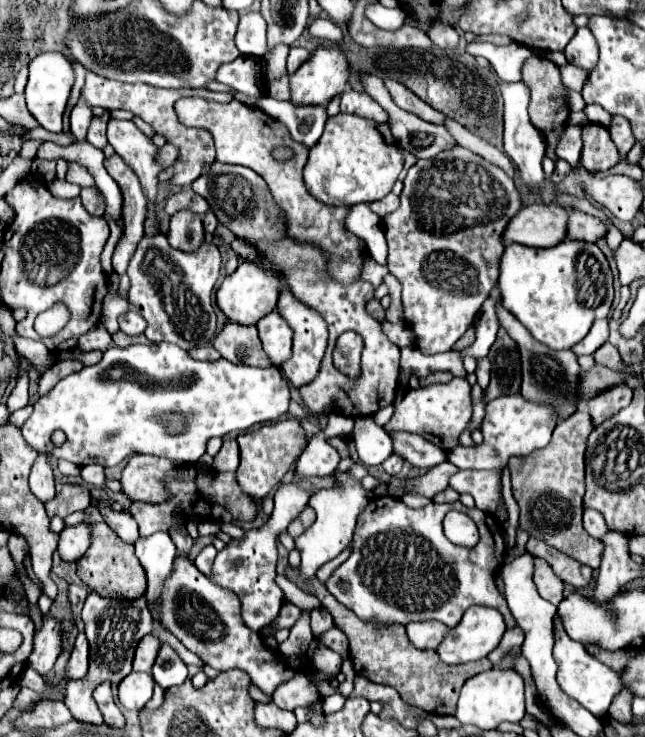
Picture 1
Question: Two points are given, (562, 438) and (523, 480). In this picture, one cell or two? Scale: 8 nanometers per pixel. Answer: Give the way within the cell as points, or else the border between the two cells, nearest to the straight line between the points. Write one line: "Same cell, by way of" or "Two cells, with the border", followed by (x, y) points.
Same cell, by way of (542, 461)

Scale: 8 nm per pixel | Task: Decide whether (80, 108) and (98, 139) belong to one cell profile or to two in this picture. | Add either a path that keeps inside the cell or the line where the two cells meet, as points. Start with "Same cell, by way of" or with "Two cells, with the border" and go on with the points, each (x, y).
Two cells, with the border (86, 141), (88, 128), (92, 123), (92, 118), (95, 117)

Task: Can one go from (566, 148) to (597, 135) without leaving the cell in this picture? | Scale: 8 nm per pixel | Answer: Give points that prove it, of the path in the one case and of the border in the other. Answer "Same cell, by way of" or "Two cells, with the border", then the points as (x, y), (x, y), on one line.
Two cells, with the border (580, 164), (580, 156), (583, 146), (581, 137), (581, 126)

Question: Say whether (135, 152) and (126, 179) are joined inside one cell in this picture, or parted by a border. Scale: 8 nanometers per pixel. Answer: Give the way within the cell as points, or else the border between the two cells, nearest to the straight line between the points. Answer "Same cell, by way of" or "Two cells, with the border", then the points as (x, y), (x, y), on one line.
Two cells, with the border (115, 153), (136, 173), (143, 193), (146, 195), (145, 235)

